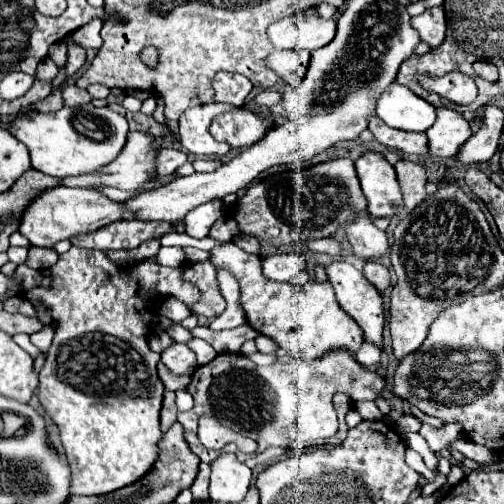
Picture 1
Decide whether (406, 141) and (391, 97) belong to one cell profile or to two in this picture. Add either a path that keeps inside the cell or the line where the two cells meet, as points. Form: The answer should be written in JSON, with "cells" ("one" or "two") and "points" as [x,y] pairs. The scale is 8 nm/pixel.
{"cells":"two","points":[[375,115],[378,118],[381,118],[381,121],[384,121],[385,125],[390,126],[390,128],[396,130],[405,130],[406,132],[426,133]]}

